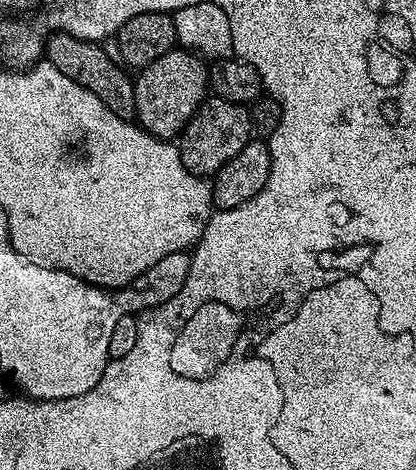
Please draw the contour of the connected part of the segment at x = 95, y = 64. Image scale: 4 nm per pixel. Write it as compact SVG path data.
M54 30L52 34L53 36L49 40L46 38L43 43L43 55L47 62L55 65L55 69L59 73L67 73L67 77L71 77L71 81L91 89L91 93L98 95L113 111L118 113L133 111L134 76L112 54L109 56L101 48L104 46L100 42L80 39L67 34L66 31Z

